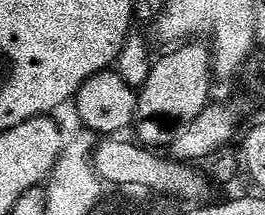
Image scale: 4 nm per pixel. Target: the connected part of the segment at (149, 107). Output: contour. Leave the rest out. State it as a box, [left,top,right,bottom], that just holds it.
[134,43,212,151]

